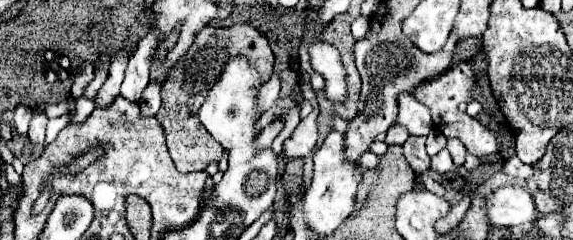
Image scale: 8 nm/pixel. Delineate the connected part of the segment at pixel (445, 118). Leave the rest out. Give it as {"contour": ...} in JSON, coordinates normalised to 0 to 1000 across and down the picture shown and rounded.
{"contour":[[[806,254],[796,279],[789,279],[782,304],[768,313],[764,329],[736,338],[736,354],[729,354],[729,371],[723,371],[719,396],[750,454],[754,504],[757,504],[757,538],[764,554],[771,554],[782,579],[789,579],[789,571],[803,579],[810,596],[810,613],[817,621],[817,638],[824,638],[831,654],[852,654],[852,646],[869,629],[866,563],[852,529],[834,513],[827,488],[799,463],[799,429],[803,421],[824,421],[820,413],[820,371],[824,371],[827,346],[831,346],[831,321],[827,321],[827,296],[824,296],[824,263],[820,254]]]}

